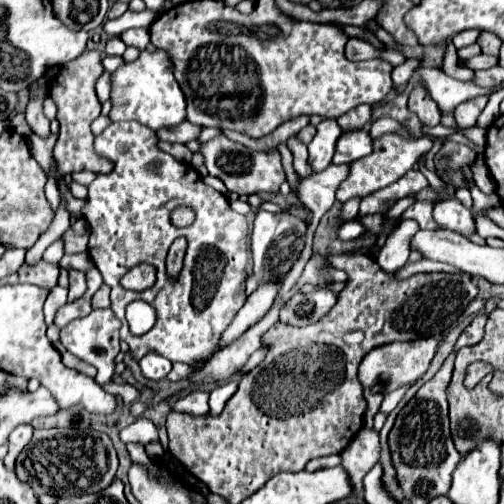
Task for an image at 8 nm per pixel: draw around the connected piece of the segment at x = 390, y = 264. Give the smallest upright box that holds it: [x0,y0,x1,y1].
[376,219,418,271]

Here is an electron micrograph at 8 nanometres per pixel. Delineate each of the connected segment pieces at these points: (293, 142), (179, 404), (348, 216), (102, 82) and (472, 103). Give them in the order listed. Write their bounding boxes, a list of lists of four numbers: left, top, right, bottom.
[[286,135,312,175],[172,393,210,417],[340,197,360,222],[96,73,110,103],[454,96,489,127]]

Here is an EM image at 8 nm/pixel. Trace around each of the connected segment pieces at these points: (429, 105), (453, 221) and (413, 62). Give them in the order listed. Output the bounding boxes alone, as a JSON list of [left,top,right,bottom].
[[410,85,440,127],[434,199,476,235],[391,59,421,86]]

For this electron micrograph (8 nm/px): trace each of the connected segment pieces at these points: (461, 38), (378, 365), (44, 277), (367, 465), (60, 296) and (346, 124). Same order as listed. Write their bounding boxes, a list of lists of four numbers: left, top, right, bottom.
[[452,29,478,49],[358,337,438,427],[2,259,60,289],[342,429,380,491],[44,285,68,325],[338,105,370,131]]

